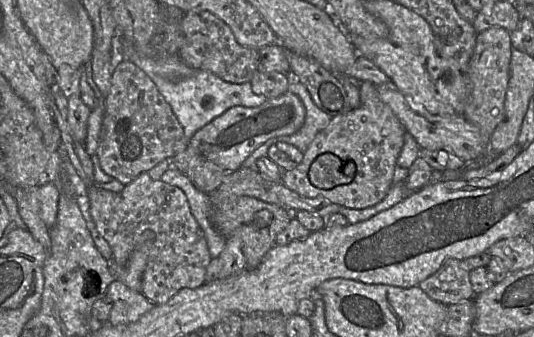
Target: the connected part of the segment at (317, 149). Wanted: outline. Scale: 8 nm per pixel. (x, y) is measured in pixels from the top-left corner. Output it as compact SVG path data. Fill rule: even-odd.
M369 81L359 82L359 93L360 106L332 117L328 126L316 134L304 152L301 163L294 169L282 172L281 182L290 190L307 198L324 198L351 209L369 208L385 198L393 185L397 159L407 131L392 109L382 101L375 84ZM324 153L338 156L346 165L349 161L355 163L356 175L351 183L332 189L321 189L311 183L310 166L319 155Z

